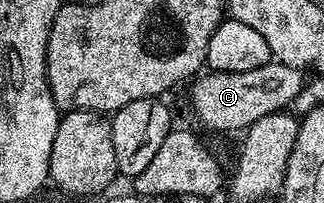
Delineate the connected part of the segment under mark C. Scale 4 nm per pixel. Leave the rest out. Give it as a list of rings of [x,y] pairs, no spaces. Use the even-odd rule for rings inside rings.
[[[278,62],[257,66],[257,70],[208,71],[190,85],[192,86],[191,108],[195,111],[196,118],[205,127],[212,128],[215,132],[237,131],[238,133],[240,130],[253,126],[257,118],[265,118],[274,112],[288,109],[297,94],[301,94],[304,83],[304,69]]]

